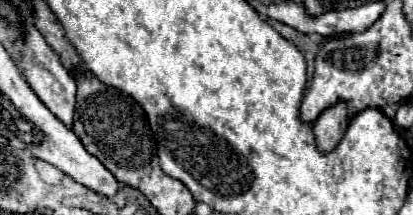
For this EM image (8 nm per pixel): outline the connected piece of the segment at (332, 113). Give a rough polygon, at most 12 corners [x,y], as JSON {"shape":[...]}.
{"shape":[[347,102],[319,114],[313,132],[321,152],[331,152],[347,130]]}

